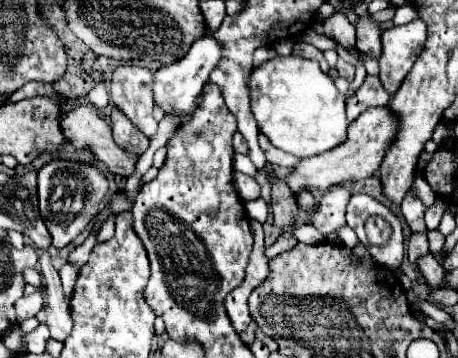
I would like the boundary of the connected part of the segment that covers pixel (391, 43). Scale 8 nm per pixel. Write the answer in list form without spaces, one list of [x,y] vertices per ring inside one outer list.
[[[413,20],[403,26],[393,26],[381,34],[383,54],[379,60],[383,88],[393,94],[401,80],[411,70],[419,52],[423,50],[423,38],[427,34],[423,20]]]

